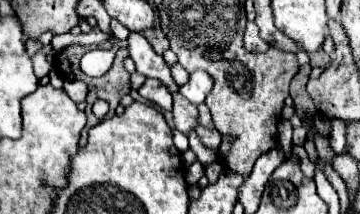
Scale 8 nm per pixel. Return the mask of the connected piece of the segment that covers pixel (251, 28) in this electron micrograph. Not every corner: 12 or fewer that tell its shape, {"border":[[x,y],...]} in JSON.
{"border":[[246,24],[244,48],[266,52],[270,46],[258,36],[258,26]]}

